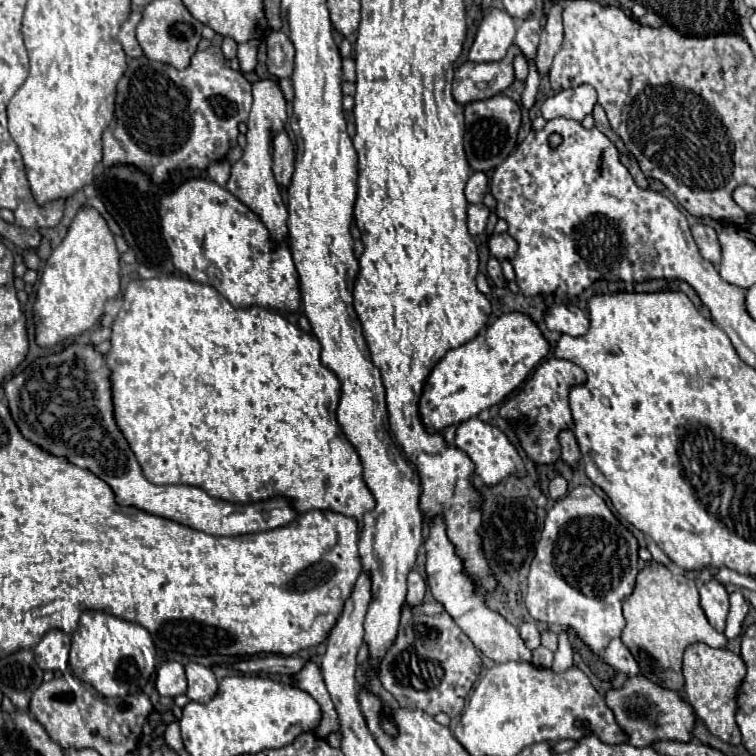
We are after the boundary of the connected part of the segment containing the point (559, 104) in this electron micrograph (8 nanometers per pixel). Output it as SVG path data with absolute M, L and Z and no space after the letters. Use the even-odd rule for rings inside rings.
M580 85L574 89L564 89L552 97L548 97L542 103L542 117L546 121L564 117L582 121L588 113L592 113L592 107L596 105L596 91L590 85Z

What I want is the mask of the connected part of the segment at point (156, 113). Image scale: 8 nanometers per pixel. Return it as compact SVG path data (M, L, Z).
M210 45L206 51L196 51L190 65L184 71L176 71L172 65L138 57L128 61L128 69L118 83L116 93L116 129L114 137L124 149L124 163L138 167L156 185L164 183L176 169L206 169L212 161L226 157L228 149L236 145L238 125L248 119L252 105L252 85L248 79L230 69L218 45Z

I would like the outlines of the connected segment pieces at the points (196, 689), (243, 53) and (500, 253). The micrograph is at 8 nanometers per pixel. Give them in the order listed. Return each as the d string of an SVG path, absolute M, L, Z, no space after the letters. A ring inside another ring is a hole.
M188 663L186 665L186 677L188 677L188 699L198 701L198 703L208 703L218 689L218 681L214 673L198 663Z
M248 41L248 43L242 43L238 45L238 61L240 61L240 71L242 73L252 73L254 67L256 67L256 51L258 51L258 45L262 41Z
M502 233L502 235L492 235L488 239L488 249L490 249L490 255L496 257L498 261L504 261L504 259L512 259L514 253L516 253L516 241L508 235L508 233Z

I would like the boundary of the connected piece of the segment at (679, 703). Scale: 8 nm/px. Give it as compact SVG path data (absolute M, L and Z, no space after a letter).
M636 675L630 677L622 689L610 689L606 695L608 707L614 711L618 725L628 733L628 743L634 747L648 747L660 739L672 741L690 741L694 727L694 711L688 701L680 697L680 693L662 689L650 683L646 677Z

